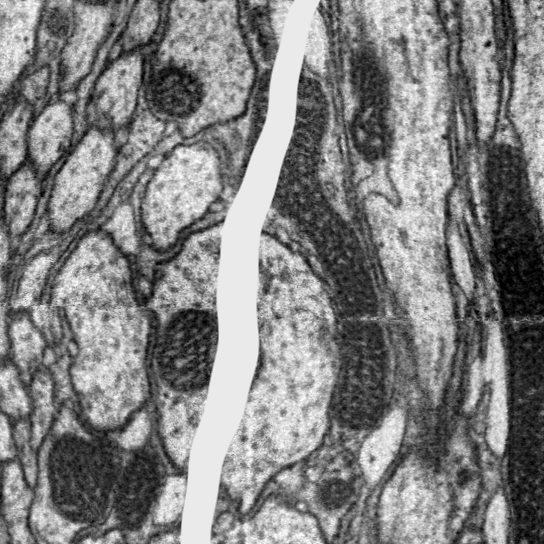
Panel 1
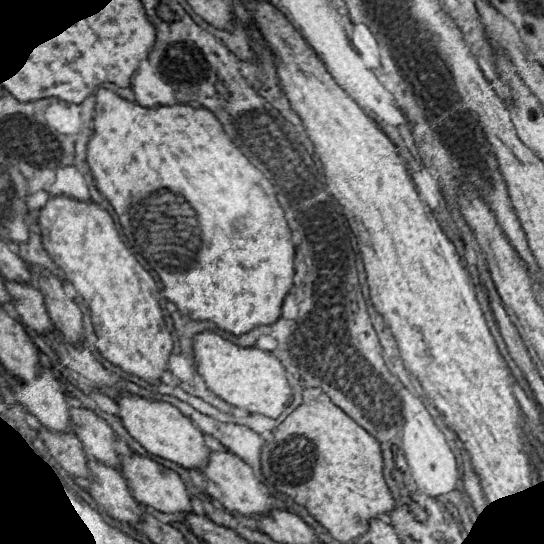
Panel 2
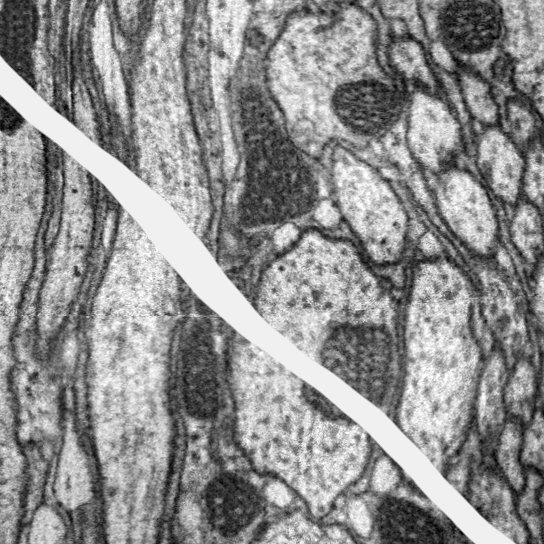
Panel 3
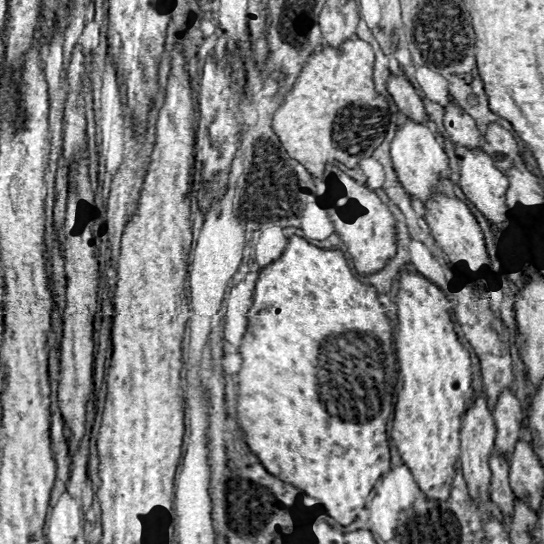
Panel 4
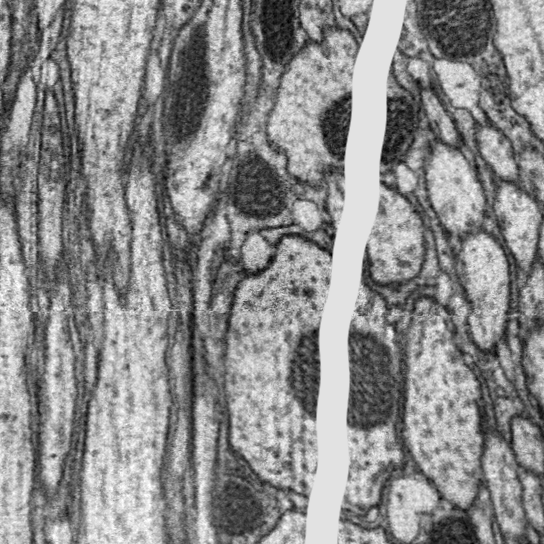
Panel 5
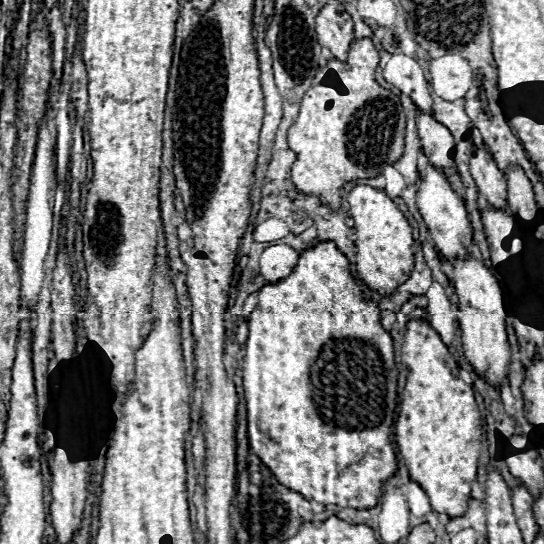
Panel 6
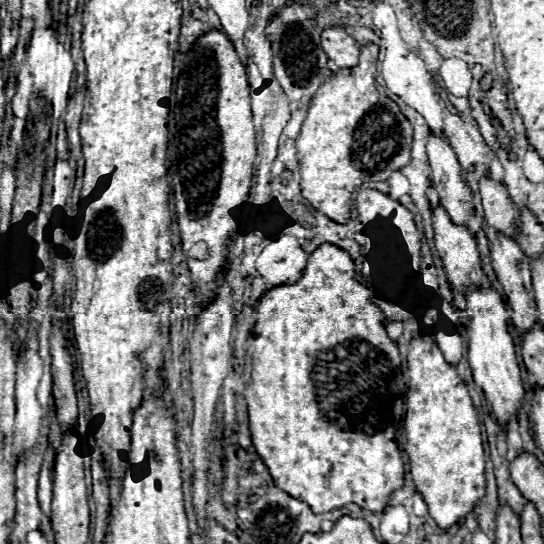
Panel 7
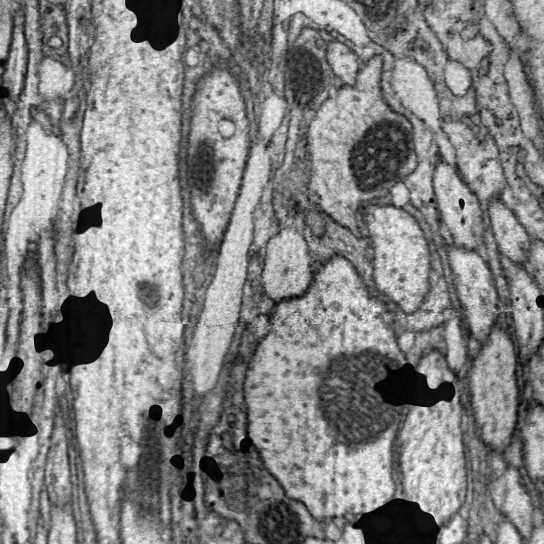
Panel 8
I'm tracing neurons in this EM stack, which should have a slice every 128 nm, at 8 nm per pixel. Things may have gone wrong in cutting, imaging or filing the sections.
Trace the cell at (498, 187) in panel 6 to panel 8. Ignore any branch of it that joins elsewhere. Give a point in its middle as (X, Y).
(513, 241)

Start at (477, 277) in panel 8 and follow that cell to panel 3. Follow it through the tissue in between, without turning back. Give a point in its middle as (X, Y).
(434, 132)

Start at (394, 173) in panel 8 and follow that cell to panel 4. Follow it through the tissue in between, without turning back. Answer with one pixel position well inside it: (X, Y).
(331, 116)

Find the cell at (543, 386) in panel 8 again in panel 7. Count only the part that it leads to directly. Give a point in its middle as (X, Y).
(538, 352)

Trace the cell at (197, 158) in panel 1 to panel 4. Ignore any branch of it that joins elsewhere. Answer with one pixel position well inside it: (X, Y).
(362, 222)

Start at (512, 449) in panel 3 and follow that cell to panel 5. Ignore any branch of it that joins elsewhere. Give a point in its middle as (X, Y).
(537, 516)

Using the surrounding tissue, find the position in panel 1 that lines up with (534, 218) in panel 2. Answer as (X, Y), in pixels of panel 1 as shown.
(530, 176)

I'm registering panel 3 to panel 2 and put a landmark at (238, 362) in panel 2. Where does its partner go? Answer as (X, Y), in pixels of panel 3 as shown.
(357, 212)

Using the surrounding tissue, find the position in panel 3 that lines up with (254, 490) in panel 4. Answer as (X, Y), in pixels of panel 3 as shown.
(244, 494)

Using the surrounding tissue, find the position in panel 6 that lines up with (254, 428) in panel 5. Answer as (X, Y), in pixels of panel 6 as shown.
(270, 431)

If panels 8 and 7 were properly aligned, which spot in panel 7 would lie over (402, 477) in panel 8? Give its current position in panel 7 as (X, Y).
(417, 477)

